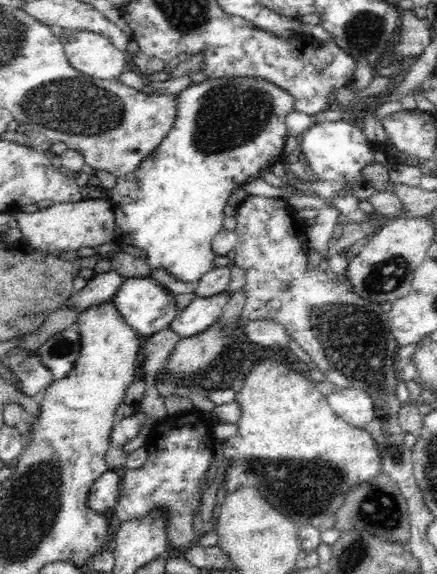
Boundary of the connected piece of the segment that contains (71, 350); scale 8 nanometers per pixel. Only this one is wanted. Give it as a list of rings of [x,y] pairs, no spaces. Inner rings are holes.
[[[65,329],[59,334],[51,335],[37,351],[41,363],[51,371],[53,380],[65,378],[75,366],[81,350],[78,331]]]

